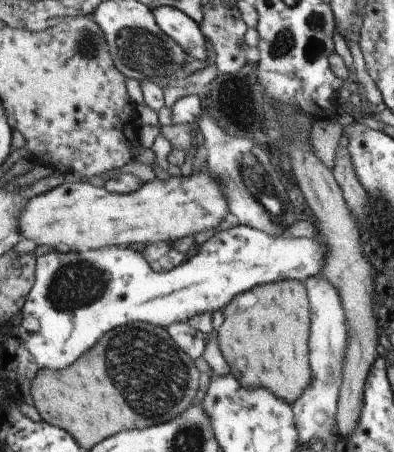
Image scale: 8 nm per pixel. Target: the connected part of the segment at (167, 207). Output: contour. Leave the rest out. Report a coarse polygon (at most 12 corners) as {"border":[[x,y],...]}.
{"border":[[207,172],[117,194],[70,178],[29,198],[21,238],[79,252],[172,243],[227,216]]}

